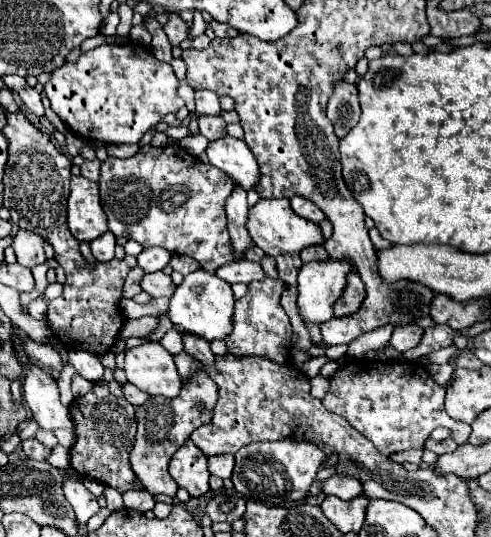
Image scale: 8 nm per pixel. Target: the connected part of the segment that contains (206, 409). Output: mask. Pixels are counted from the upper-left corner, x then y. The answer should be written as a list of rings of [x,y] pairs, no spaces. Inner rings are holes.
[[[197,369],[193,375],[187,377],[187,381],[181,387],[181,393],[175,399],[153,397],[147,403],[135,407],[135,417],[139,427],[137,427],[137,439],[131,449],[129,461],[137,479],[143,483],[143,487],[149,493],[163,493],[163,495],[175,497],[179,485],[173,481],[173,477],[167,471],[169,459],[197,427],[213,419],[215,405],[217,405],[217,385],[203,369]]]

